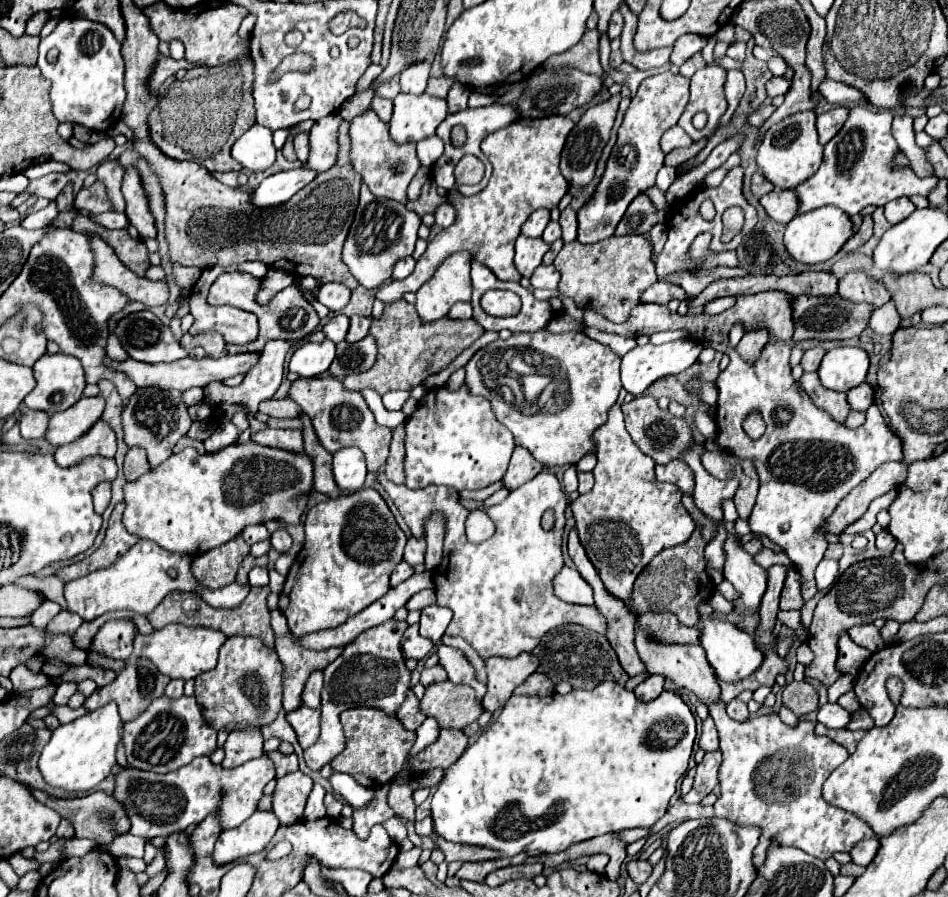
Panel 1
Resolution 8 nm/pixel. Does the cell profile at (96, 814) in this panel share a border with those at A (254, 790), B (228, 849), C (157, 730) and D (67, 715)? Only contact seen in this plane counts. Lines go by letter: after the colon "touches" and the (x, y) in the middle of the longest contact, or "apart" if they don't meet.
A: touches (125, 810)
B: apart
C: apart
D: apart

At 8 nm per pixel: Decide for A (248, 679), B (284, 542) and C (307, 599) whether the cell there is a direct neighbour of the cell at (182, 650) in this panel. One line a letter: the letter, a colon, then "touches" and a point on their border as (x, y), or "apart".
A: touches (216, 662)
B: apart
C: apart

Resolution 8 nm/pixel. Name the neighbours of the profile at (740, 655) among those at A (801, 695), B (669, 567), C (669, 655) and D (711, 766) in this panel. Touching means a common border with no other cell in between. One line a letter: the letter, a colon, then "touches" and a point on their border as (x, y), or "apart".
A: apart
B: touches (698, 612)
C: touches (707, 661)
D: apart

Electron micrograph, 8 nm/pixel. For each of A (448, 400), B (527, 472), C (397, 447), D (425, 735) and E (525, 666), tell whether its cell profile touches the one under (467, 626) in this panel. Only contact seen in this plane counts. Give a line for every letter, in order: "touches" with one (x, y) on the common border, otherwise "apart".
A: touches (430, 484)
B: touches (528, 480)
C: touches (392, 480)
D: apart
E: touches (508, 657)

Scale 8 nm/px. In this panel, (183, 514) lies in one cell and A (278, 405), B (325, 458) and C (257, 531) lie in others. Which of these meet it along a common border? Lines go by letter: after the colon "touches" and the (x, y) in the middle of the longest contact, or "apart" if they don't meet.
A: apart
B: touches (313, 467)
C: touches (251, 524)

